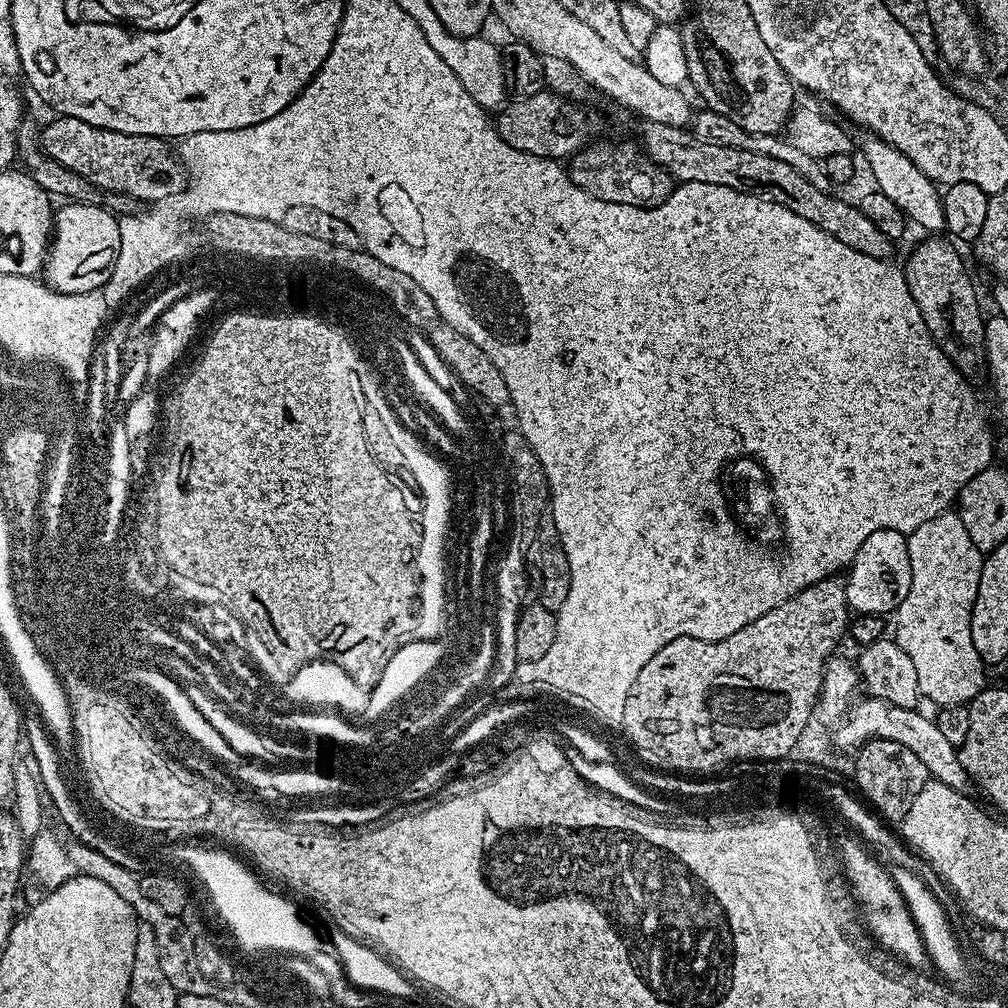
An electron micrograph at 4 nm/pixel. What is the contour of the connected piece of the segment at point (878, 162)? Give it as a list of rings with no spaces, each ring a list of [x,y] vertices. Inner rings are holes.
[[[871,134],[863,137],[865,140],[858,144],[858,152],[864,155],[864,160],[868,163],[868,168],[872,171],[872,176],[876,179],[875,187],[890,202],[894,202],[904,211],[905,217],[912,220],[920,228],[925,228],[925,233],[940,234],[945,231],[944,210],[942,192],[939,187],[926,175],[906,154],[902,154],[892,144],[887,144],[885,140],[879,140],[877,136]]]

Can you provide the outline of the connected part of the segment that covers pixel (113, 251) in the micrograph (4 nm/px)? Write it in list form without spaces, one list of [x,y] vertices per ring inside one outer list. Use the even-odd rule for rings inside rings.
[[[68,202],[54,212],[52,238],[42,264],[44,284],[62,294],[103,289],[120,253],[120,220],[100,204]]]

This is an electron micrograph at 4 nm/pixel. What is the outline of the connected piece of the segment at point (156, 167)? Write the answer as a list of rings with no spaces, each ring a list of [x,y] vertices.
[[[57,115],[56,120],[52,120],[44,128],[44,133],[39,133],[38,143],[44,153],[49,156],[54,162],[58,162],[62,166],[66,166],[66,170],[70,170],[74,174],[78,174],[90,182],[95,188],[100,189],[101,193],[105,192],[119,192],[122,196],[131,196],[133,201],[140,202],[140,200],[152,200],[148,202],[164,202],[169,198],[175,198],[184,191],[186,187],[186,173],[184,165],[180,163],[177,153],[168,149],[169,141],[159,136],[127,136],[121,132],[115,132],[114,130],[106,130],[105,128],[99,128],[98,126],[90,126],[90,122],[82,122],[82,118],[74,118],[73,116],[61,116]]]

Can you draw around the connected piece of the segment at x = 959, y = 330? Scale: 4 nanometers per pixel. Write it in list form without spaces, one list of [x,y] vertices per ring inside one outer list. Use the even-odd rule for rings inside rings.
[[[924,238],[908,256],[908,265],[903,265],[902,275],[908,286],[916,309],[922,314],[924,330],[931,334],[943,356],[950,358],[956,371],[972,378],[986,364],[984,338],[986,314],[980,311],[976,288],[968,277],[968,268],[956,253],[955,243],[947,244],[944,238]]]

